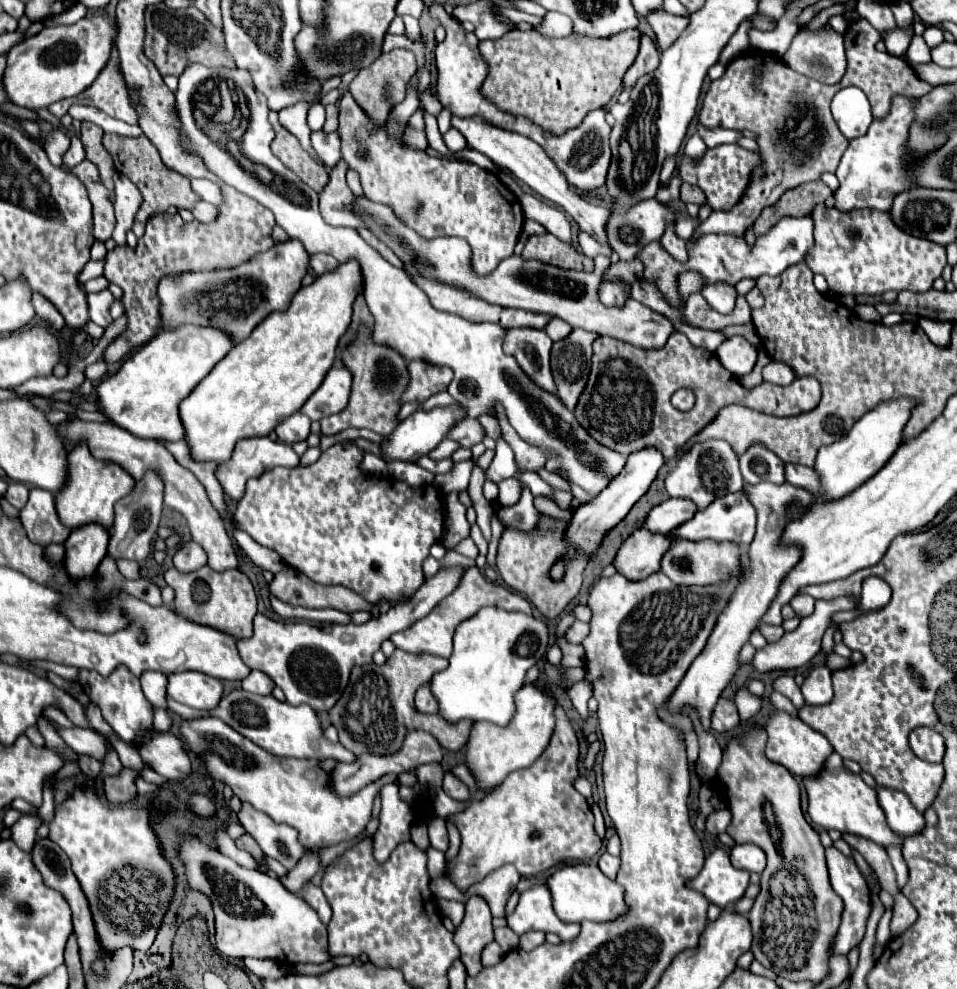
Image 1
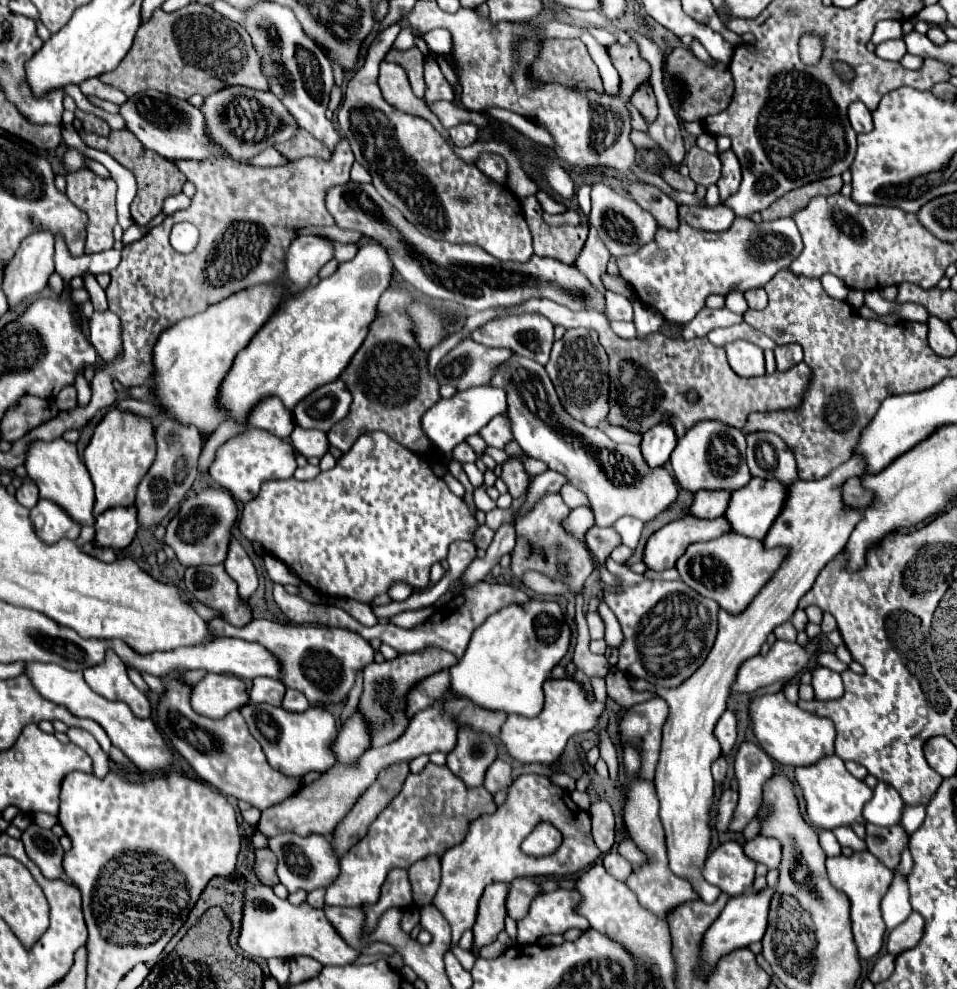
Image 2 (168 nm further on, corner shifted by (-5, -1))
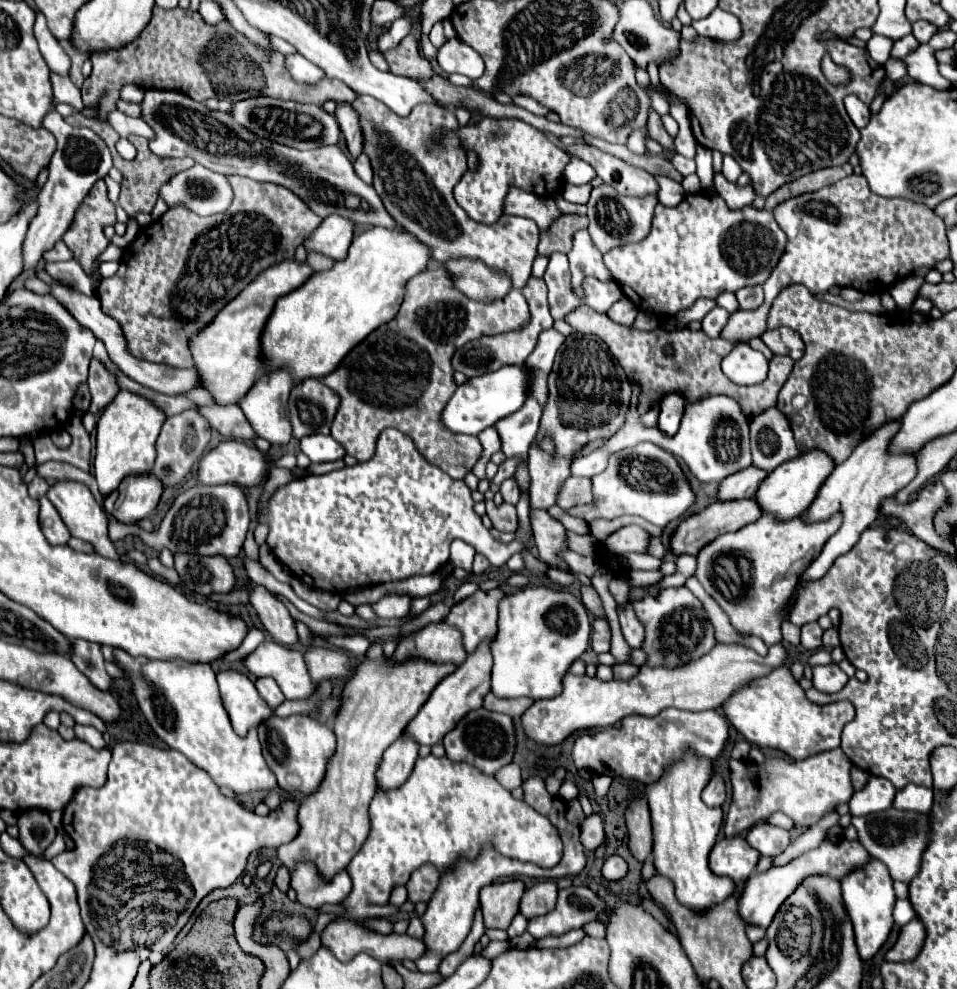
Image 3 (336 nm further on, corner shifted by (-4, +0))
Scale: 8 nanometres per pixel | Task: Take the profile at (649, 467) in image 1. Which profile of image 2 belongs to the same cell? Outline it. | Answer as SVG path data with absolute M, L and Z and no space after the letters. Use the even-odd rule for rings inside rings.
M663 423L663 425L647 431L647 435L643 435L641 453L643 453L643 459L647 461L647 465L651 469L657 469L669 461L669 455L673 453L675 445L677 445L675 431L671 431L671 425Z

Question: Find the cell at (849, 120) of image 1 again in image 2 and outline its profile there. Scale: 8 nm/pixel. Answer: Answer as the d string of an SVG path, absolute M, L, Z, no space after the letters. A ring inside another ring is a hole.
M853 101L849 105L849 121L851 127L857 133L869 133L873 129L873 121L871 121L871 111L865 107L865 103L861 101Z

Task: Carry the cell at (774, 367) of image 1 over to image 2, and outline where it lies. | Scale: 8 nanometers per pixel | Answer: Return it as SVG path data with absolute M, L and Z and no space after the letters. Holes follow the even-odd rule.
M787 345L787 347L777 347L775 349L775 361L777 361L777 371L789 371L797 363L803 361L803 351L799 345Z

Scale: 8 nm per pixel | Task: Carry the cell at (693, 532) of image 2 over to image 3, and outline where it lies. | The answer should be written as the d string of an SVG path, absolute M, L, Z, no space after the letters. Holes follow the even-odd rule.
M744 498L744 500L716 502L716 504L708 506L708 508L704 508L702 512L692 514L690 518L686 518L686 520L678 526L676 534L672 536L672 552L674 552L674 554L690 554L690 556L696 556L706 544L710 544L710 542L716 540L718 536L722 536L722 534L726 534L726 532L736 532L736 530L744 528L746 524L756 522L760 516L762 516L762 510L760 510L758 502L752 500L752 498L750 498L750 500Z

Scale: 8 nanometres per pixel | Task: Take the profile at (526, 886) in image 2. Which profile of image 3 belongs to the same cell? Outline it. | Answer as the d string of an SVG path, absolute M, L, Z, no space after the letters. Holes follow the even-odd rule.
M554 880L540 882L540 884L536 884L524 892L524 898L520 904L520 914L524 914L526 918L542 916L542 914L554 910L556 898L558 898L556 882Z

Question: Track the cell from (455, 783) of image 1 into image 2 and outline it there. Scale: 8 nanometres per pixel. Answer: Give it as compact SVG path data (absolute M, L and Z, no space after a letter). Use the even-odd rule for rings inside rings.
M459 731L455 749L447 755L447 767L467 787L483 785L487 767L497 757L497 743L489 735L475 735L475 731Z

